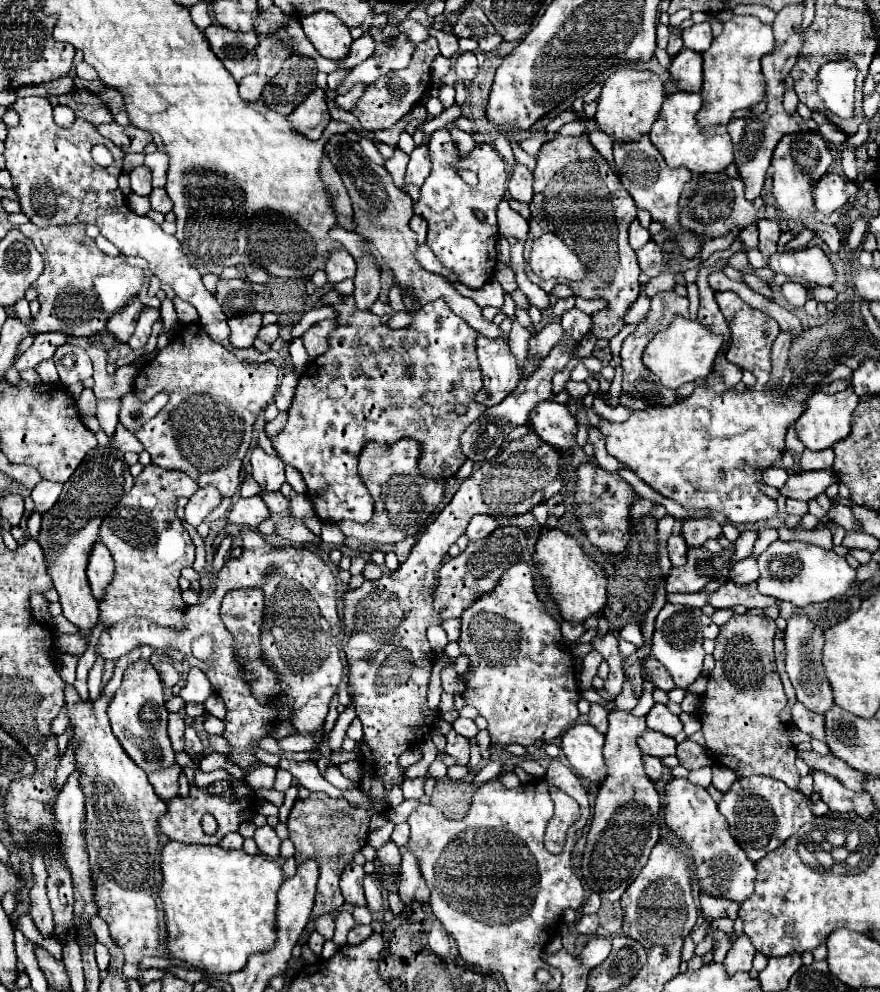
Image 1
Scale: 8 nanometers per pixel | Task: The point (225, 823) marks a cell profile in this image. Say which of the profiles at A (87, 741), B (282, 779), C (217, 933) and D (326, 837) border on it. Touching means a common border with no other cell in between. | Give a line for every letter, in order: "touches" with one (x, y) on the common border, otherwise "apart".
A: touches (158, 821)
B: apart
C: touches (190, 843)
D: apart

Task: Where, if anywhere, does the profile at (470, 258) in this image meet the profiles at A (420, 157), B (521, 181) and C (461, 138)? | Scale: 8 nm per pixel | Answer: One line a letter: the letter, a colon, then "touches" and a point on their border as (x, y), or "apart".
A: touches (430, 164)
B: touches (507, 184)
C: touches (453, 142)

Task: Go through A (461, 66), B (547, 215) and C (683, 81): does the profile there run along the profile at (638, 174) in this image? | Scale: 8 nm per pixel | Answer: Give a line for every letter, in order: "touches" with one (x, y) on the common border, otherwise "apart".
A: apart
B: touches (627, 191)
C: apart

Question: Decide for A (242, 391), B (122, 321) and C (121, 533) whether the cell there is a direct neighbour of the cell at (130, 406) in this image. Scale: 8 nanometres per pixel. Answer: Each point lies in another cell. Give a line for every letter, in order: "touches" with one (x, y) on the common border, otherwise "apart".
A: touches (149, 400)
B: apart
C: apart

